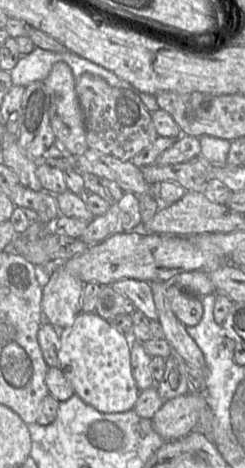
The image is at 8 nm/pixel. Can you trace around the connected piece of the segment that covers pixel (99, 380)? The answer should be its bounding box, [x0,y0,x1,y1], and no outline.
[59,312,140,413]

